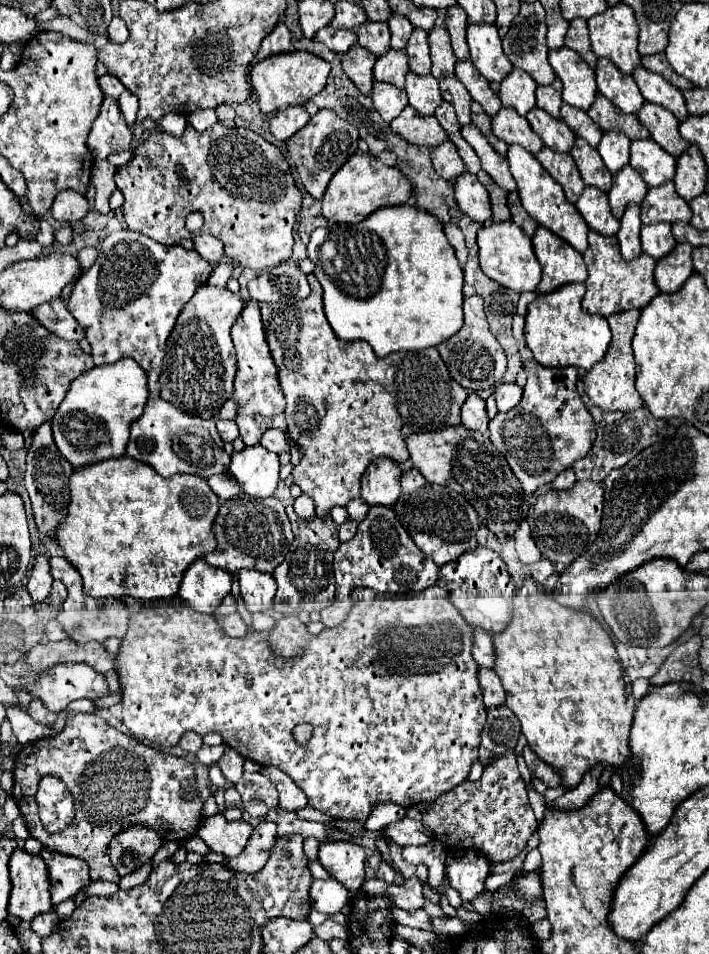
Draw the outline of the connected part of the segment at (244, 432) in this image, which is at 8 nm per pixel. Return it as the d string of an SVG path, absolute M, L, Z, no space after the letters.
M246 300L240 316L231 329L232 342L238 354L238 374L234 380L234 400L238 400L240 408L238 408L238 418L236 424L240 428L240 438L244 440L246 446L254 446L260 442L262 432L268 430L268 426L264 422L256 422L256 414L264 416L264 418L272 418L278 412L284 412L284 394L280 390L280 382L278 382L278 370L274 366L274 360L270 356L266 338L264 338L264 326L260 320L260 308L254 300Z

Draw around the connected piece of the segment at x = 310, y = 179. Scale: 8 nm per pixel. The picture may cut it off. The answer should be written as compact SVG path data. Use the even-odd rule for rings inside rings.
M322 108L310 118L310 122L302 130L298 130L292 138L286 140L286 146L306 192L314 200L322 200L330 178L358 150L358 128L342 120L334 110Z

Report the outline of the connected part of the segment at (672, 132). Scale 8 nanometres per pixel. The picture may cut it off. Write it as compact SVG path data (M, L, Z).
M646 102L638 112L638 120L650 130L650 138L668 154L678 158L686 150L686 146L690 146L678 132L680 122L666 108Z

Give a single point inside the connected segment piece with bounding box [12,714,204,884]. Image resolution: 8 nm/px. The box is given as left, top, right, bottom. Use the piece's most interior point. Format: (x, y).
(116, 782)

